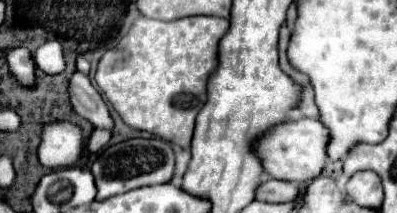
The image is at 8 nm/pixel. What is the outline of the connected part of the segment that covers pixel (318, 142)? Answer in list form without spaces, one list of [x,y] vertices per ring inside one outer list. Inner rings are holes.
[[[298,119],[298,121],[286,121],[280,123],[280,127],[274,127],[268,131],[260,145],[256,145],[260,151],[260,159],[264,163],[264,169],[274,179],[290,181],[290,183],[308,183],[316,179],[326,163],[326,145],[328,145],[328,127],[324,127],[318,119]]]

